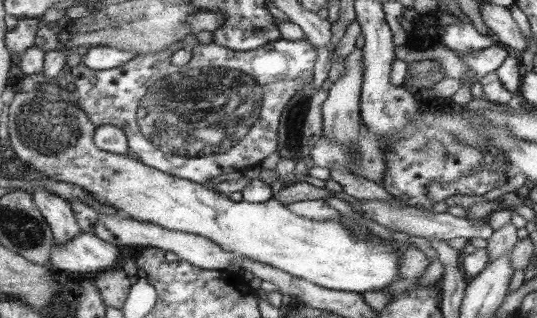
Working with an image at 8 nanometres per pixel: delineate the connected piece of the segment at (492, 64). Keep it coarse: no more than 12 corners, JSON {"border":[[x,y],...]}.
{"border":[[495,42],[487,49],[459,54],[478,79],[497,71],[509,49]]}

